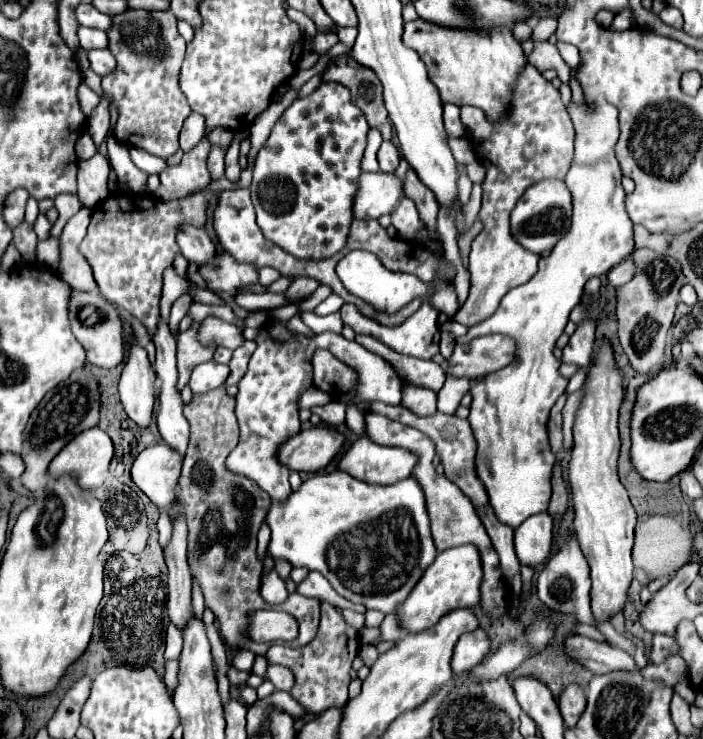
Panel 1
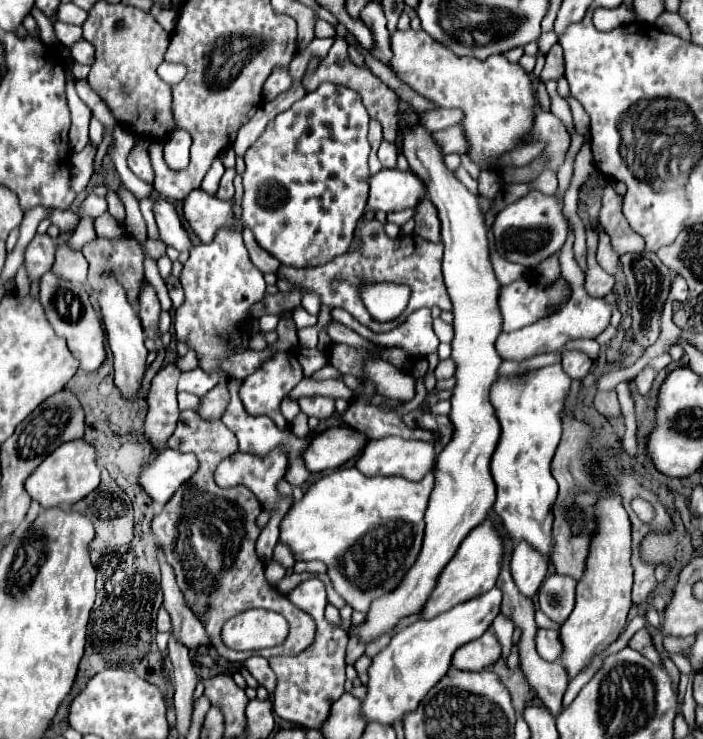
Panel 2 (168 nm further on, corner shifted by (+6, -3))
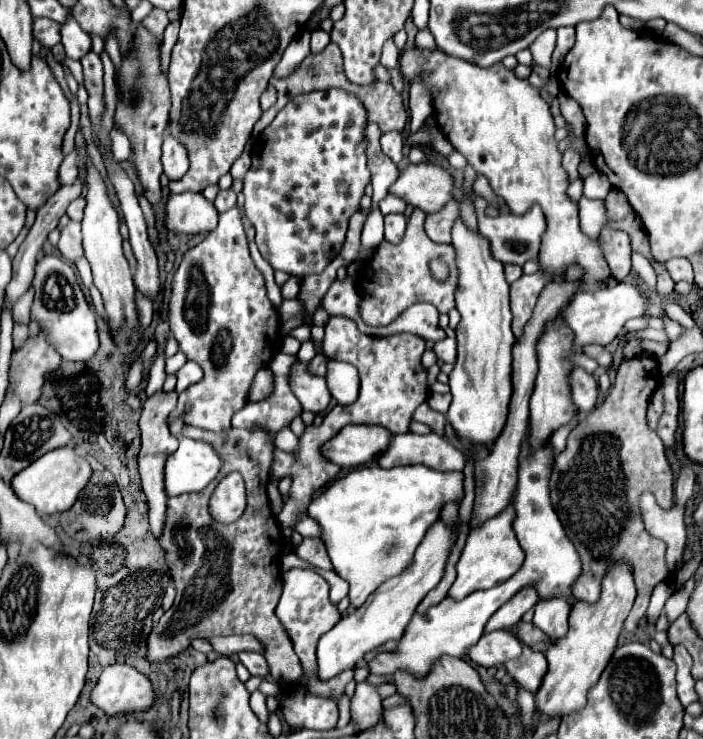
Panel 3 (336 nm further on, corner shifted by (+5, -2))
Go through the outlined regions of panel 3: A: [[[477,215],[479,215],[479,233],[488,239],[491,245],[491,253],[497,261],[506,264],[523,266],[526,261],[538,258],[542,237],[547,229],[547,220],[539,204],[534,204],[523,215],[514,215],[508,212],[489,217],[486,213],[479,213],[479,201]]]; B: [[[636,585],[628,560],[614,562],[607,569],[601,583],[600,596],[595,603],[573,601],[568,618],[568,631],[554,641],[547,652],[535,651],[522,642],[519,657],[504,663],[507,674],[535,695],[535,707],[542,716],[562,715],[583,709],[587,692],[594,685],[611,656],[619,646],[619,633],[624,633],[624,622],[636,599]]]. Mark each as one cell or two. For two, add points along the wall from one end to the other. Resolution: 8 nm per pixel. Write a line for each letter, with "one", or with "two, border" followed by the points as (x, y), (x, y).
A: one
B: two, border (544, 652), (548, 668), (535, 695)

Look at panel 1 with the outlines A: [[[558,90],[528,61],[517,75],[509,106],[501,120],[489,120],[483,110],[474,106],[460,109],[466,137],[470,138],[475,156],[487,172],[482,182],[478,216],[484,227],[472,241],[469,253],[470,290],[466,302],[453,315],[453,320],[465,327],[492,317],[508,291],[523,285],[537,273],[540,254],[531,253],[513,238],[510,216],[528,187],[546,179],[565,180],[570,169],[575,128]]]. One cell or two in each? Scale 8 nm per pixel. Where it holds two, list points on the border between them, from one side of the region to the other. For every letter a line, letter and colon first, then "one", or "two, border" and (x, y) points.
A: one

